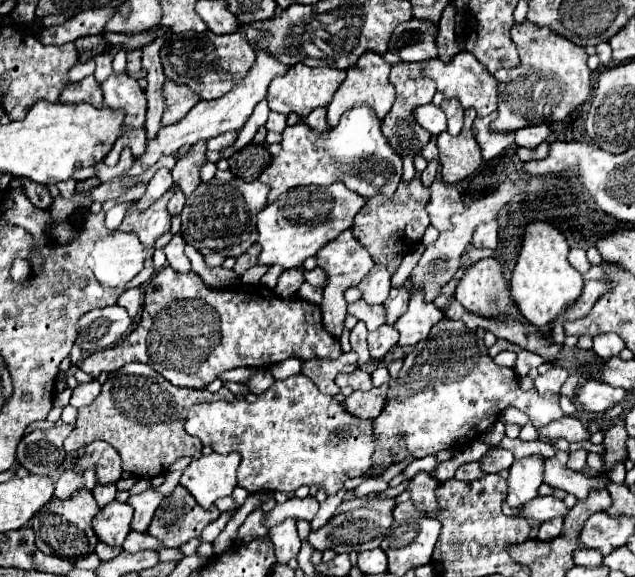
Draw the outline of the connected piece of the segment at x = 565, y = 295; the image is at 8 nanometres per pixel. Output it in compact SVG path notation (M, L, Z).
M534 221L526 227L522 251L512 271L510 287L512 287L512 297L520 313L538 329L550 327L582 295L584 279L568 263L568 249L570 247L566 243L566 237L550 223Z

